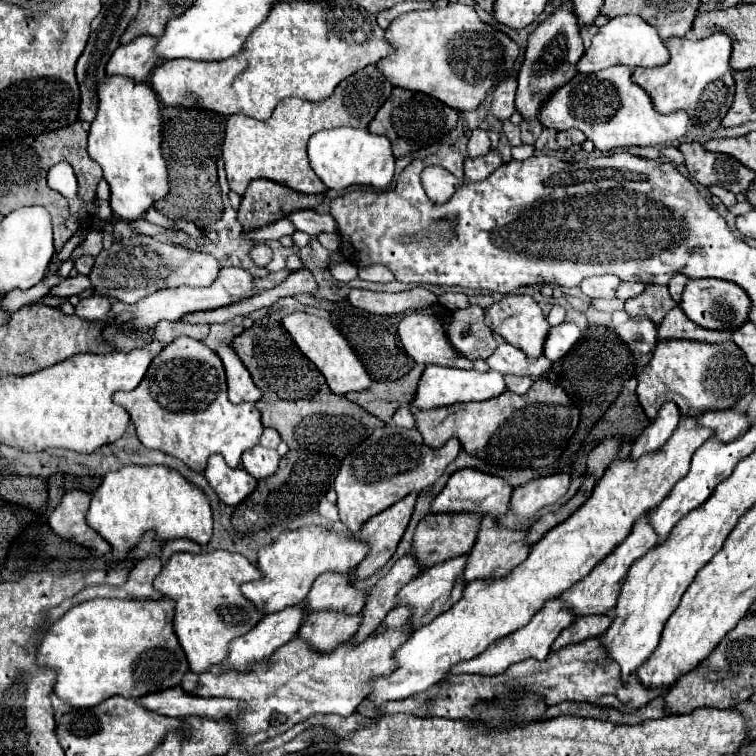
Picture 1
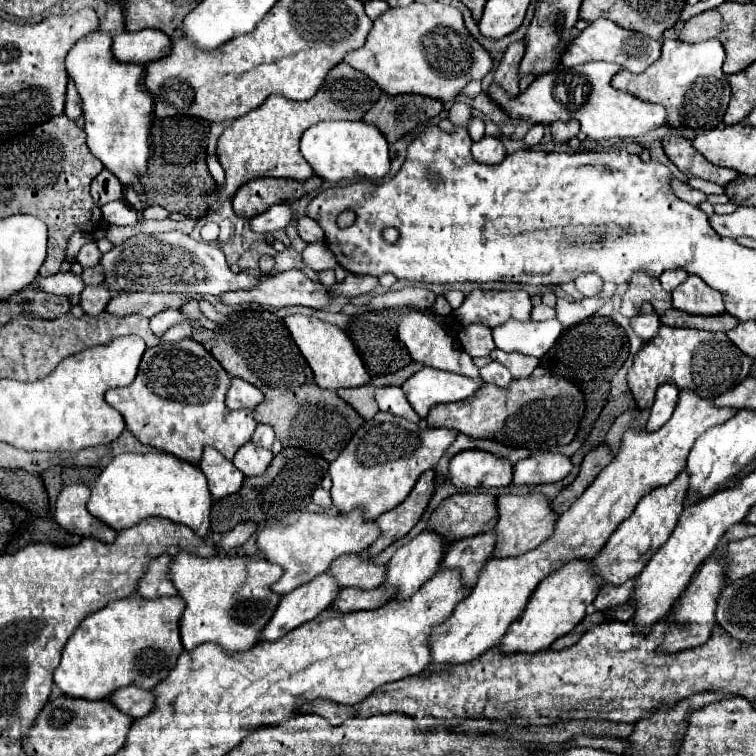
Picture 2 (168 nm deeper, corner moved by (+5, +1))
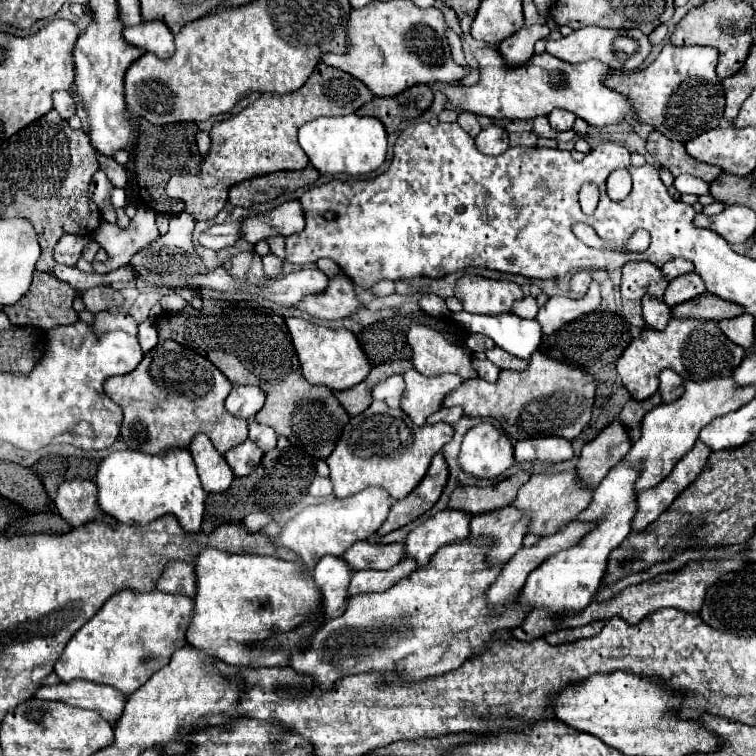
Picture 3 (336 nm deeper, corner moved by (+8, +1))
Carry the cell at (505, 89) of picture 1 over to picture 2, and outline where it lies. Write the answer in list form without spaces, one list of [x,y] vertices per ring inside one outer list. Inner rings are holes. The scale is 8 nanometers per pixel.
[[[516,41],[512,43],[506,51],[504,51],[504,57],[494,73],[494,81],[504,87],[512,97],[516,97],[520,93],[518,89],[518,81],[520,81],[520,75],[518,75],[518,69],[520,69],[520,61],[524,57],[524,51],[526,51],[526,41]]]

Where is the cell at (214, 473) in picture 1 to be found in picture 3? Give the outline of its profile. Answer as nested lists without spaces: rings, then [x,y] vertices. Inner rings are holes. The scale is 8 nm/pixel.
[[[195,435],[189,451],[195,459],[201,485],[207,493],[221,493],[221,491],[229,489],[235,475],[233,475],[231,467],[227,465],[225,457],[213,447],[209,437]]]

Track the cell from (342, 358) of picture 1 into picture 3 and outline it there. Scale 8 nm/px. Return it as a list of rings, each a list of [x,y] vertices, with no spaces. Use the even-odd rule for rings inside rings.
[[[301,317],[287,319],[287,327],[289,327],[291,339],[293,339],[299,363],[301,363],[303,377],[309,383],[325,385],[333,391],[337,391],[337,389],[341,391],[341,389],[355,387],[357,383],[361,383],[369,375],[369,371],[371,371],[369,361],[367,361],[365,353],[361,351],[359,343],[357,343],[357,337],[351,331],[347,331],[347,329],[327,329],[327,327],[309,323]]]

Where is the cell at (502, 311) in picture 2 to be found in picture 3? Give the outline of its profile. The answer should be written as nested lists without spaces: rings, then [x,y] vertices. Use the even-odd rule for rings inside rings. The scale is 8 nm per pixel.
[[[465,275],[455,285],[455,297],[469,313],[499,315],[511,313],[513,305],[525,295],[513,281],[495,281],[477,275]]]

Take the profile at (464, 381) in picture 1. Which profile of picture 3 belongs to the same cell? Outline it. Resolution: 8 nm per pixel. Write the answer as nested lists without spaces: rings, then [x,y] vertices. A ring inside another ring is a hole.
[[[415,369],[405,375],[405,391],[401,399],[401,409],[409,415],[415,425],[425,425],[425,419],[441,409],[441,401],[453,389],[459,389],[463,379],[457,375],[435,375],[425,377]]]

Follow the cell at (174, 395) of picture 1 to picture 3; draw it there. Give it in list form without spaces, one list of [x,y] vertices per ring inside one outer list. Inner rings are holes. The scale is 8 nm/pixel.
[[[165,341],[145,353],[143,361],[129,373],[109,377],[105,393],[123,409],[121,437],[133,451],[149,455],[165,455],[171,449],[187,449],[195,435],[203,433],[211,439],[219,453],[229,451],[247,439],[247,421],[229,415],[223,407],[231,391],[229,379],[205,357],[179,345]]]

